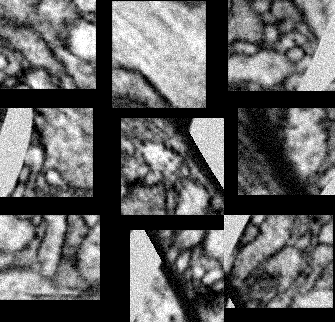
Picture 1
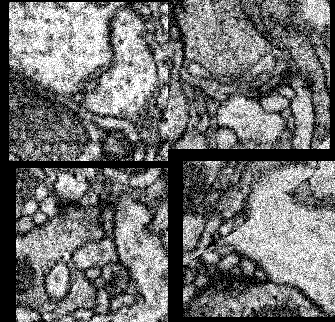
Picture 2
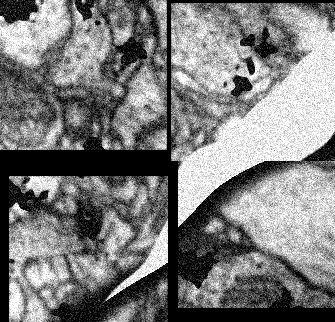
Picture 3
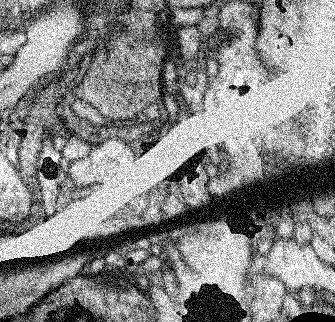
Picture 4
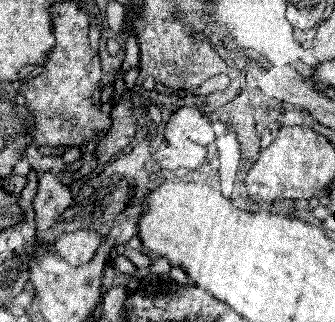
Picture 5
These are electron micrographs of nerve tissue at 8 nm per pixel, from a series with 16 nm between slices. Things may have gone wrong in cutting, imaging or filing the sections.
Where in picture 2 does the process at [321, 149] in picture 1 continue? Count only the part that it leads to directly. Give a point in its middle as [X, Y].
[123, 91]

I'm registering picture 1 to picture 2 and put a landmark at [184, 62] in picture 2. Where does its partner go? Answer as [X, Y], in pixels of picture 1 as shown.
[42, 171]

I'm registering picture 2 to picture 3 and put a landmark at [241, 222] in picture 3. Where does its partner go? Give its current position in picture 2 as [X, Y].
[255, 255]

